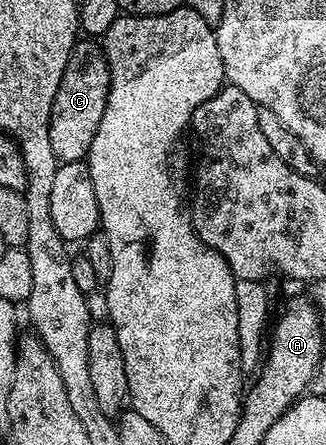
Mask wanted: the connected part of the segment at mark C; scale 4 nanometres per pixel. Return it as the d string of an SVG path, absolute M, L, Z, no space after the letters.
M80 39L69 54L69 62L65 62L65 74L61 74L61 86L57 86L57 94L53 98L49 118L49 142L53 146L53 154L62 163L68 164L86 157L89 146L93 142L93 134L97 134L97 126L101 126L101 114L105 114L105 102L109 98L110 85L111 71L107 60L103 57L102 47L94 39Z

